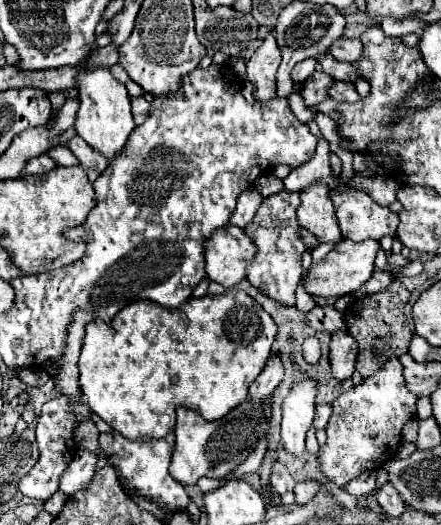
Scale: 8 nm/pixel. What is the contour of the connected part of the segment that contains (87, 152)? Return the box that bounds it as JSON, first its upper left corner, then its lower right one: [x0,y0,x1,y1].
[67,136,109,172]

